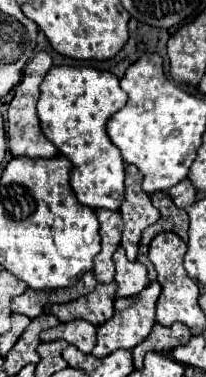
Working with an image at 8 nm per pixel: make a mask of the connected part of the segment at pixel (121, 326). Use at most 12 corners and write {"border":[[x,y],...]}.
{"border":[[157,281],[117,299],[93,355],[131,351],[155,325]]}

